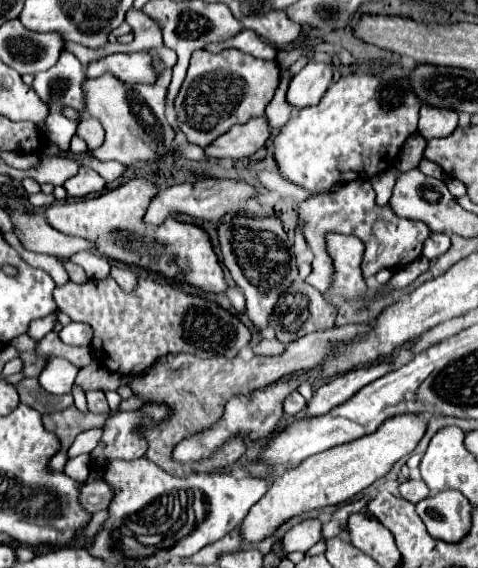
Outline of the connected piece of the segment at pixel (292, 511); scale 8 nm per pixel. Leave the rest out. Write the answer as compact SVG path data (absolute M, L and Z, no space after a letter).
M404 413L384 421L372 435L360 437L352 443L344 443L304 459L298 467L288 469L284 475L276 477L268 493L250 509L250 513L240 525L242 541L246 545L260 543L266 537L274 535L278 527L290 521L292 517L300 517L312 509L322 509L350 501L356 493L364 491L376 479L384 477L394 467L396 461L410 455L424 437L426 429L428 429L426 415Z

